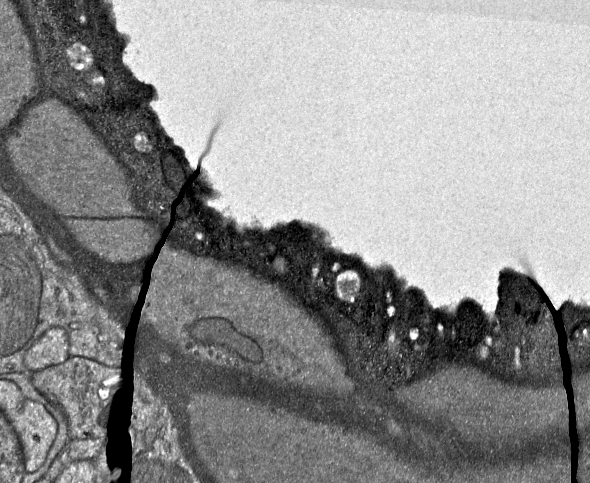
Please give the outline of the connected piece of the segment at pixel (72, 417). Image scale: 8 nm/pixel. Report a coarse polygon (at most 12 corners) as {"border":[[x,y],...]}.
{"border":[[69,355],[32,372],[70,438],[102,435],[132,412],[115,368]]}

